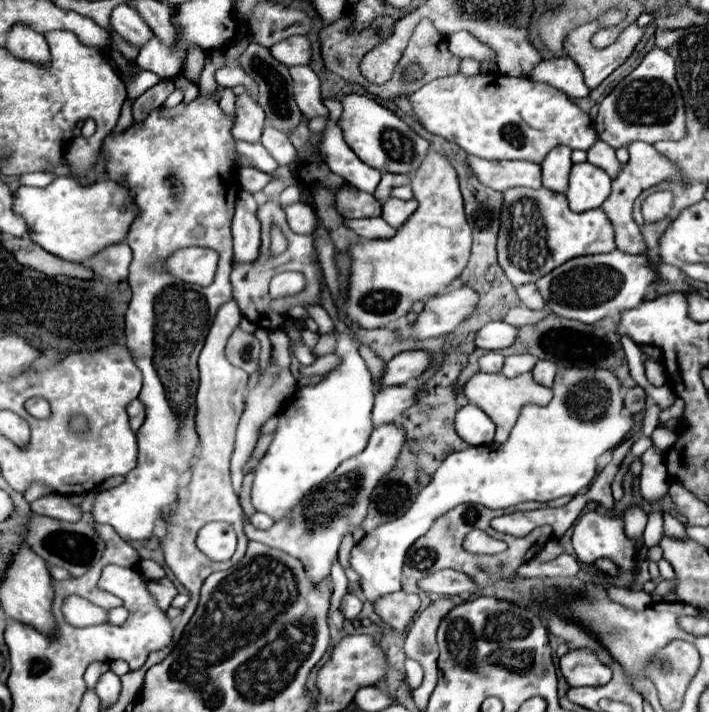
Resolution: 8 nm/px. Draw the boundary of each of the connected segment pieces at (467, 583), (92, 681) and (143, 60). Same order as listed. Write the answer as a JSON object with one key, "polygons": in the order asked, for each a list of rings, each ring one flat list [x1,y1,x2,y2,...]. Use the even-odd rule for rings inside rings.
{"polygons":[[[444,569,424,577,420,581,420,587,424,593,438,593,438,595,462,595,462,593,476,595,478,593,478,585,468,575,452,569]],[[92,663,92,665,86,669,86,675,84,675,88,689,96,689,96,683,98,683,100,675,106,673,106,671,108,671,108,663]],[[158,39,148,41,138,57,136,57,136,65,140,69,152,71,156,73,160,79,174,79,180,73,180,57,176,53,172,53,168,47,164,47]]]}

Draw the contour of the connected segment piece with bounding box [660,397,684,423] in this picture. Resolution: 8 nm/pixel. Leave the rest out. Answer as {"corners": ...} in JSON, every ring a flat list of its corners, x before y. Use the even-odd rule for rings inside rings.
{"corners":[[678,397,674,403,672,403,672,407,666,407,666,409,662,409,662,413,660,413,660,423,666,423,668,419,680,419,682,417,682,413,684,413,684,405,682,405,684,401]]}

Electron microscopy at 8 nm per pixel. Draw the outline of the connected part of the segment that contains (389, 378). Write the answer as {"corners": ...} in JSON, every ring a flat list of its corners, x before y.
{"corners":[[424,349,398,353,392,361,388,361,382,383,384,385,404,385,408,381,418,379,432,363,432,353]]}

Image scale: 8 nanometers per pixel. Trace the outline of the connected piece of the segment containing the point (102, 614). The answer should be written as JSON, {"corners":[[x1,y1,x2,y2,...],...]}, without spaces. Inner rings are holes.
{"corners":[[68,597,64,601,64,617,70,625,74,627,88,627,88,625,98,625,98,623,108,623,108,611,92,605,90,601,82,597]]}

